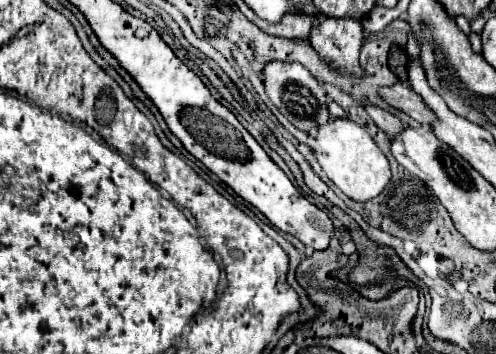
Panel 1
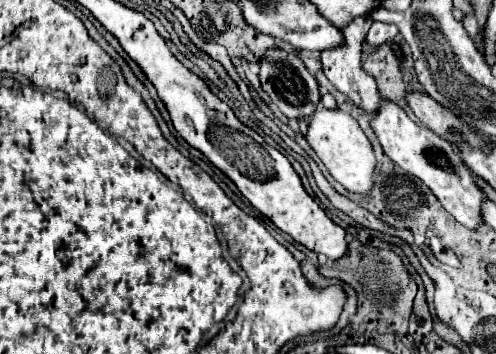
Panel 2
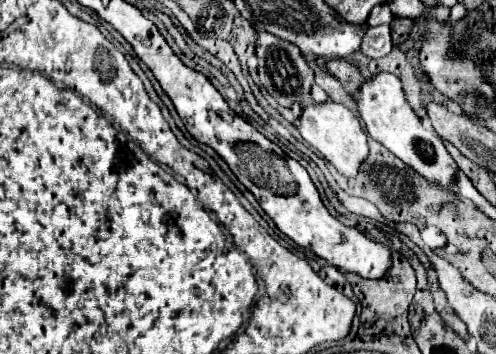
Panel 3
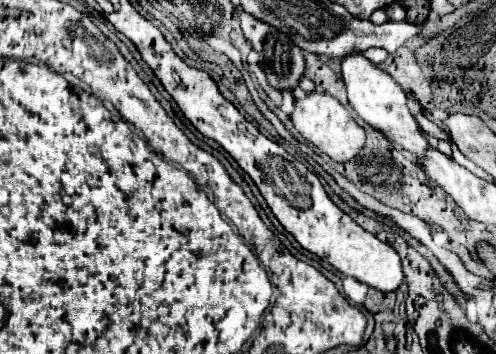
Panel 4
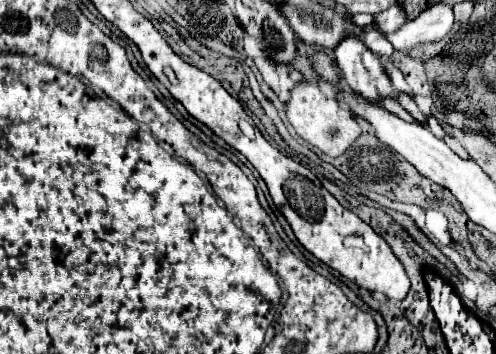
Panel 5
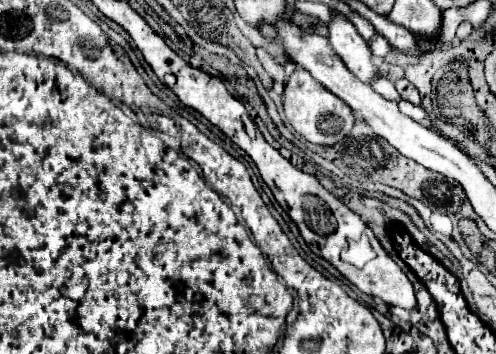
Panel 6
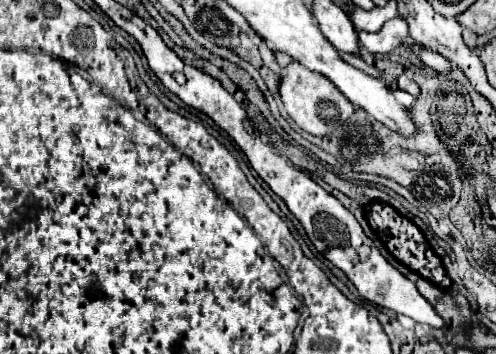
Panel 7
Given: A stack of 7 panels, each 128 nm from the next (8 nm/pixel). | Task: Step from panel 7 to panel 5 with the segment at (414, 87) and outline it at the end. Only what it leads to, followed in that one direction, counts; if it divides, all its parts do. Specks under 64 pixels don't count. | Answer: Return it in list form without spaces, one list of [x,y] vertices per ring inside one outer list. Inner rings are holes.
[[[398,92],[398,102],[400,102],[402,108],[404,108],[408,114],[412,114],[418,122],[426,122],[426,114],[420,112],[420,108],[416,106],[416,102],[414,102],[414,98],[412,98],[410,94],[406,94],[406,92]]]

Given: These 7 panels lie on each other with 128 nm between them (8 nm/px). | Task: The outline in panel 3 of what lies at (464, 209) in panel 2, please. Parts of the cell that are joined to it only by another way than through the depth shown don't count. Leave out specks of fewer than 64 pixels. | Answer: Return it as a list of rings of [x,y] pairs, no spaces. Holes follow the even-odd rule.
[[[374,74],[374,76],[366,78],[360,84],[354,100],[356,100],[358,114],[364,120],[368,134],[374,140],[384,144],[394,156],[398,156],[408,166],[412,166],[428,182],[438,184],[444,190],[450,190],[450,184],[454,180],[454,174],[456,174],[458,166],[452,160],[452,156],[448,154],[448,150],[444,148],[438,134],[434,130],[424,130],[420,118],[416,116],[416,112],[406,102],[402,82],[398,80],[398,76],[394,76],[394,74]]]

